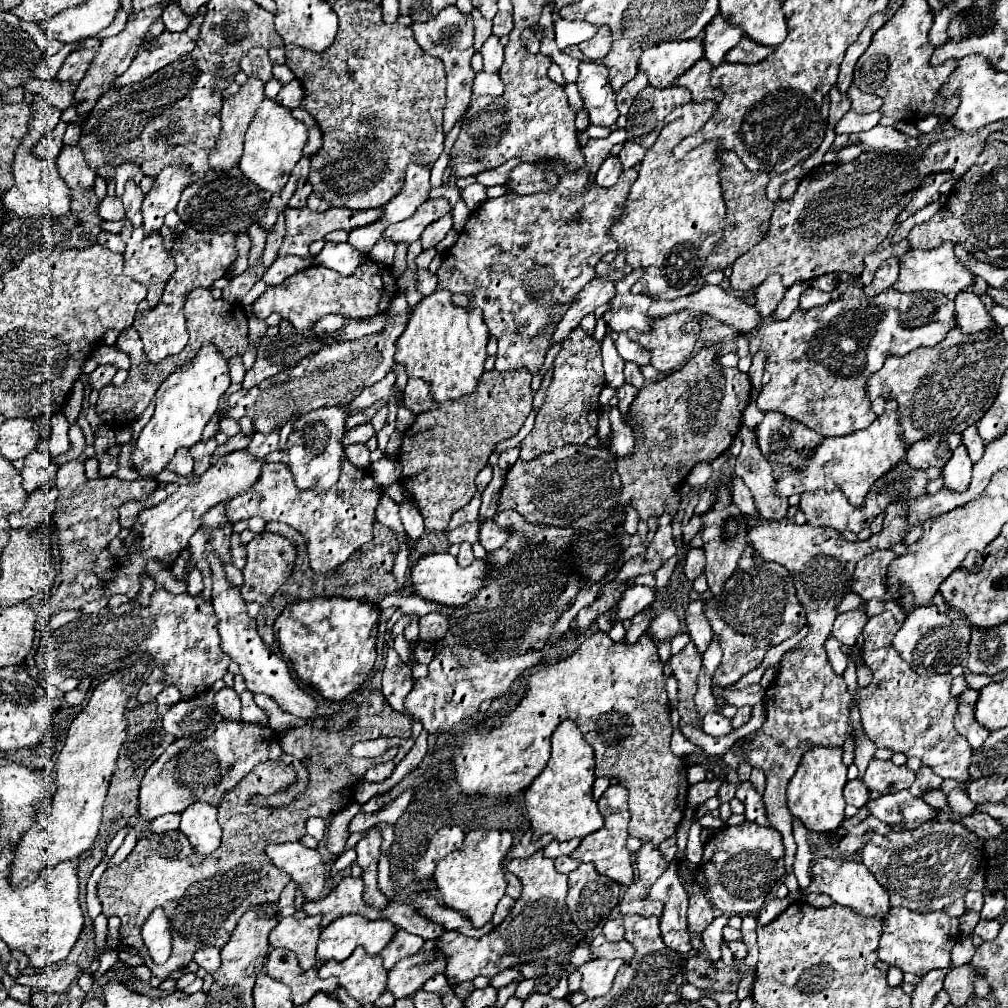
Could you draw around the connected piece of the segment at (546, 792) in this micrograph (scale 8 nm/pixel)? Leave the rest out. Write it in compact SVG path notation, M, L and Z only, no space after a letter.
M571 720L561 722L551 736L551 758L543 772L533 780L525 792L527 816L531 822L533 838L537 840L543 834L551 834L553 840L563 842L571 838L585 838L587 834L603 826L603 816L597 810L597 802L591 798L593 790L593 748L585 742L579 726Z

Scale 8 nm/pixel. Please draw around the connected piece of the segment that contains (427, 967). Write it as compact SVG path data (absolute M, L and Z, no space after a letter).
M427 940L417 954L401 960L401 964L397 964L397 970L389 972L391 984L387 986L387 990L391 990L395 998L411 996L423 986L427 978L443 970L445 958L437 948L437 940Z

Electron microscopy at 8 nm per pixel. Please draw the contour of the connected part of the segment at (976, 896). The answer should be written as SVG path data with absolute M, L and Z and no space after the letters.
M967 892L965 894L965 906L969 908L969 910L981 910L981 906L983 906L983 894L981 892Z

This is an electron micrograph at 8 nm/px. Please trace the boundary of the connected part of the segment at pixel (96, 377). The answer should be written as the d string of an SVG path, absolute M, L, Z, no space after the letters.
M101 364L93 374L89 374L89 384L95 390L101 390L103 386L107 386L111 382L111 378L115 376L115 372L117 372L117 366L113 366L113 364Z

